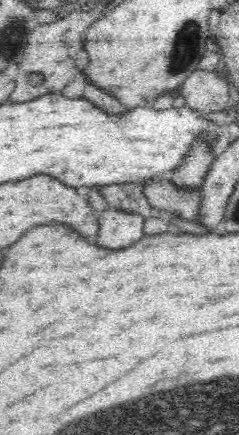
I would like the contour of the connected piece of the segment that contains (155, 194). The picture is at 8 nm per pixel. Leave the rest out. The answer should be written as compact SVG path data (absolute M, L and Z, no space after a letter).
M169 176L159 177L145 183L145 196L155 209L169 211L189 221L195 221L199 203L201 203L201 188L181 190Z

